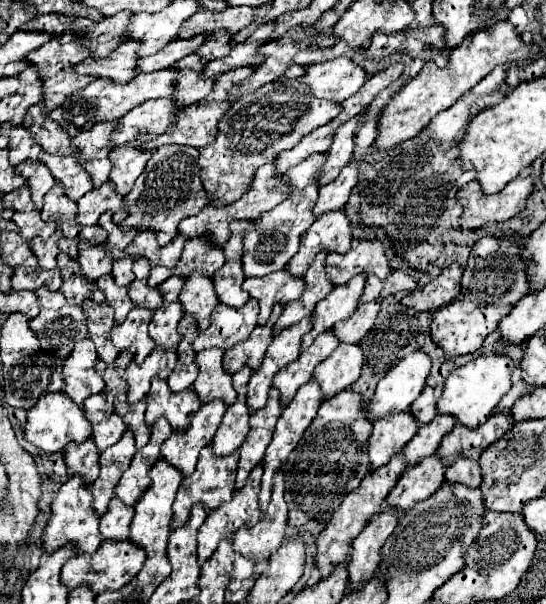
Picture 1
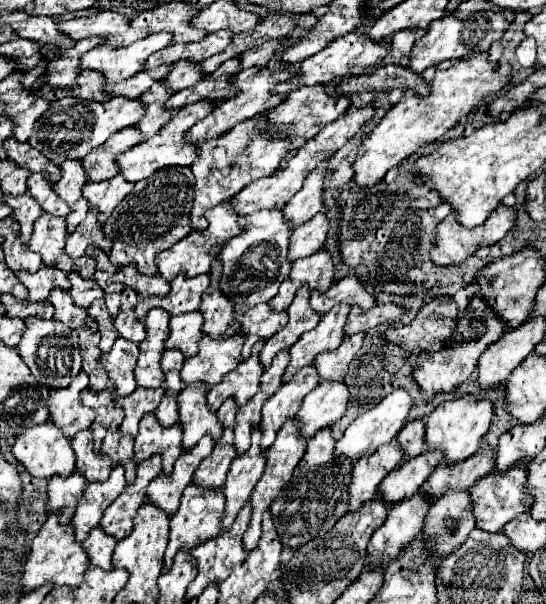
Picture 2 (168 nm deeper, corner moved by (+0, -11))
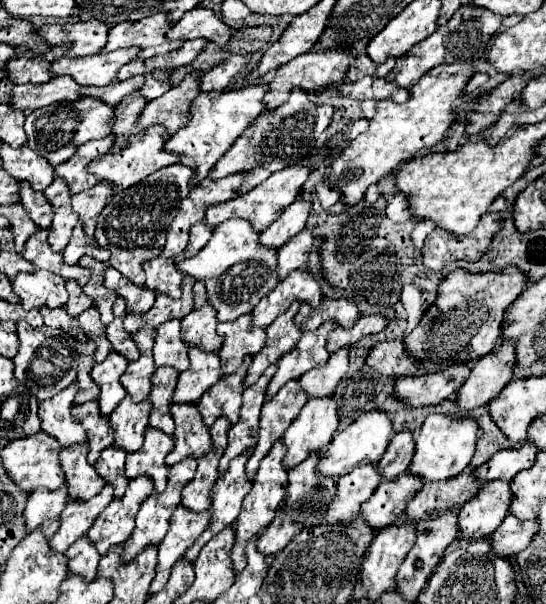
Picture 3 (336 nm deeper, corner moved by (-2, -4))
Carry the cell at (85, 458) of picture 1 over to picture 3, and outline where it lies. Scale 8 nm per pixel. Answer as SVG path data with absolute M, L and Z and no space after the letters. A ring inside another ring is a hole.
M65 486L61 490L53 490L53 492L37 490L37 492L29 494L27 506L23 510L23 520L25 520L27 532L41 528L43 534L47 538L51 538L59 528L59 516L65 506L67 506Z

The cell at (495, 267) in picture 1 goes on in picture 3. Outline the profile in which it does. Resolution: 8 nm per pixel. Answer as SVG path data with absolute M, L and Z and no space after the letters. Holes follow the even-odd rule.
M457 364L449 366L443 372L427 374L423 378L405 378L397 380L393 388L393 396L397 400L405 402L409 408L421 408L421 406L437 406L443 400L447 400L453 392L461 388L461 384L469 376L469 366Z

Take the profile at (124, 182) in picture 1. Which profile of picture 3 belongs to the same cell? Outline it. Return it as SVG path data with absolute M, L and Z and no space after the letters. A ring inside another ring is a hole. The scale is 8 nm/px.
M99 182L93 188L89 188L81 194L75 194L71 198L71 208L73 208L75 214L79 214L79 220L81 220L87 236L93 236L97 212L101 212L101 208L105 208L111 194L113 194L113 190L109 188L109 184Z

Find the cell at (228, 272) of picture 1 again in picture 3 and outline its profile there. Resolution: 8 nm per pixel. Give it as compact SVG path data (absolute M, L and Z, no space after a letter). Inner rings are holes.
M201 284L193 286L193 312L181 320L181 338L187 346L201 348L205 352L215 352L221 348L223 340L215 332L217 316L209 304L205 304L205 288Z

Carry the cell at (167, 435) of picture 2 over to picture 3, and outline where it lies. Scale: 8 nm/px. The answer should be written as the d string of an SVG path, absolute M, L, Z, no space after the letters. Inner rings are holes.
M147 428L143 448L133 452L133 456L127 456L125 476L129 480L137 476L147 476L153 480L153 492L161 494L169 474L169 470L165 468L165 456L169 454L169 448L173 448L171 436L163 434L157 428Z

